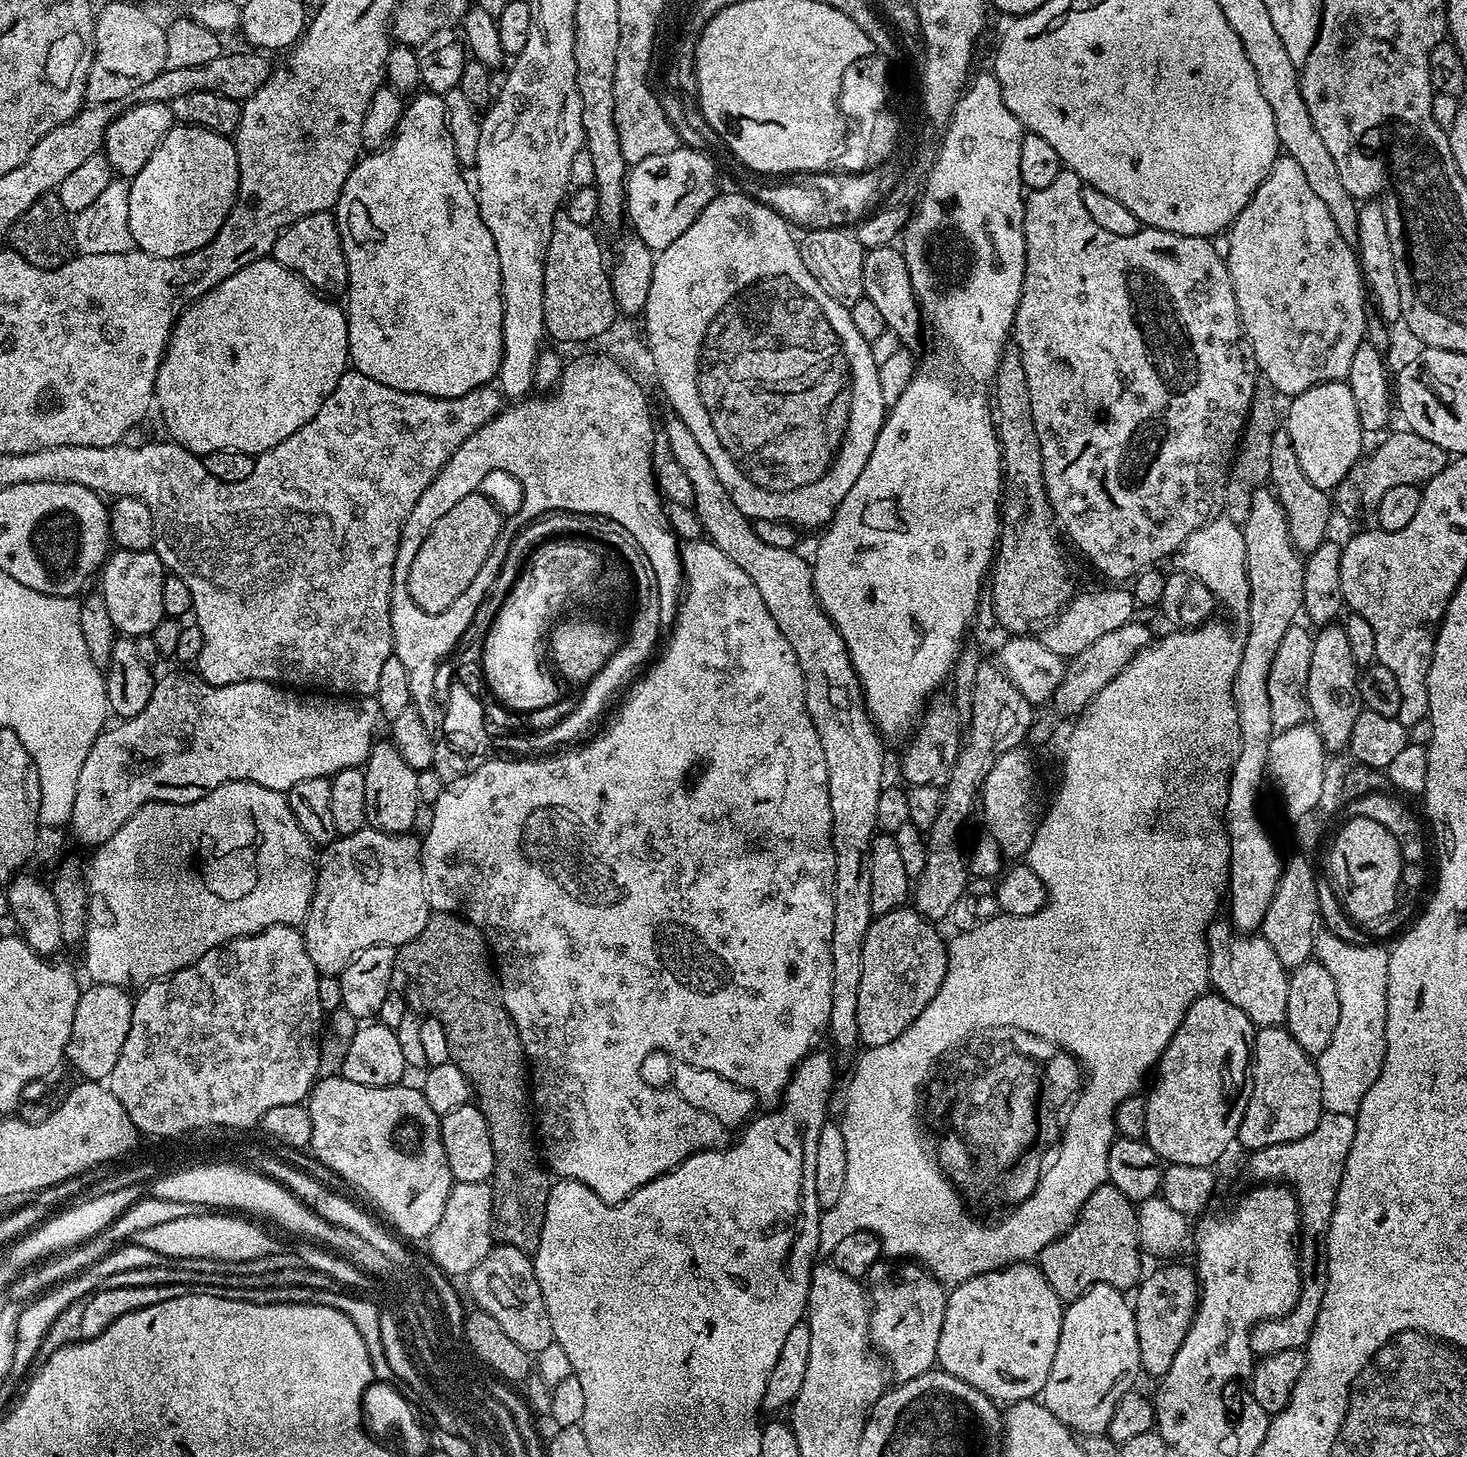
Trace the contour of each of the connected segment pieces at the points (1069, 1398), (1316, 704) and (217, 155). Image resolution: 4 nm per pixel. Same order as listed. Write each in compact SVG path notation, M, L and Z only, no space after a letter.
M1095 1284L1065 1307L1062 1330L1058 1334L1058 1350L1054 1350L1054 1366L1050 1366L1050 1378L1042 1393L1042 1403L1059 1422L1080 1436L1107 1433L1114 1406L1128 1392L1133 1391L1136 1375L1141 1375L1138 1330L1135 1328L1135 1312L1123 1291L1109 1284Z
M1339 623L1325 624L1319 632L1320 634L1312 637L1313 654L1306 687L1308 711L1311 723L1321 736L1325 749L1329 753L1340 754L1347 749L1350 732L1354 730L1354 722L1358 722L1358 714L1362 710L1358 665L1354 650L1350 650L1352 637Z
M173 126L166 134L166 138L162 138L162 142L154 150L154 154L150 154L150 162L146 162L146 166L142 166L142 170L138 170L138 174L131 177L130 180L130 234L132 235L133 245L139 251L157 256L158 258L174 258L182 254L190 254L194 250L204 248L206 242L210 242L210 238L214 238L214 234L218 234L218 230L226 222L226 218L230 214L230 210L236 205L236 191L238 190L238 158L236 157L235 143L227 136L220 136L216 132L211 132L205 128L189 128L187 126Z

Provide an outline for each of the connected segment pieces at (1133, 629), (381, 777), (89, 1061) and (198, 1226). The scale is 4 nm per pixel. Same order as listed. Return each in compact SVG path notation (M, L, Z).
M1131 622L1111 631L1110 634L1103 635L1102 638L1097 638L1088 648L1071 657L1064 678L1050 701L1052 707L1064 716L1077 717L1104 686L1118 678L1118 674L1135 658L1137 652L1144 651L1153 643L1152 631L1149 626Z
M380 738L373 743L368 761L363 764L362 771L366 778L366 824L369 828L377 828L380 832L408 834L413 831L412 823L416 820L416 811L422 808L418 794L417 769L412 768L402 758L391 739Z
M89 983L81 991L78 1006L74 1006L70 1042L66 1042L64 1047L64 1060L80 1075L77 1077L97 1082L107 1081L111 1077L118 1054L122 1054L122 1046L126 1043L126 1034L130 1034L134 1000L128 994L128 988L94 983Z
M201 1214L194 1218L177 1218L142 1230L138 1242L146 1250L158 1246L158 1254L175 1260L215 1260L217 1262L250 1262L267 1259L279 1251L278 1244L259 1223L234 1214Z

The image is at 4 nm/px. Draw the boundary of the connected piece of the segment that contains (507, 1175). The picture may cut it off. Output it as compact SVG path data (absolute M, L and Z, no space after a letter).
M437 911L429 915L418 938L399 945L398 968L416 983L425 1006L432 1011L429 1012L431 1019L442 1022L442 1030L446 1030L446 1042L450 1042L451 1063L456 1064L462 1074L466 1074L474 1093L474 1103L482 1110L488 1123L490 1142L494 1146L496 1159L490 1181L495 1231L504 1235L503 1243L535 1254L542 1234L542 1222L546 1218L550 1179L548 1180L549 1173L542 1163L542 1156L534 1139L534 1128L530 1123L530 1073L524 1058L524 1047L504 1005L498 973L484 933L459 914Z

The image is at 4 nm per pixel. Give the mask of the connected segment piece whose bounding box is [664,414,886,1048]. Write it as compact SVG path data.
M672 414L664 424L664 436L668 439L667 451L682 466L686 478L692 483L692 504L696 508L696 516L704 527L703 535L730 558L730 562L742 566L746 574L750 574L750 582L758 586L758 594L762 594L762 602L766 602L766 610L770 610L770 618L778 622L778 630L786 634L786 642L794 646L796 661L800 663L804 679L804 705L818 730L818 738L822 742L822 754L826 754L826 774L828 775L828 793L830 794L830 818L832 819L832 853L834 854L834 934L830 934L830 1018L828 1019L827 1039L832 1039L836 1048L852 1048L860 1044L858 1034L858 985L862 982L862 946L866 942L866 930L870 930L874 913L870 906L870 850L872 840L878 834L876 819L878 818L878 794L886 786L884 780L884 744L877 727L868 714L864 705L864 687L860 685L858 674L852 665L852 659L846 648L842 634L836 624L824 612L820 599L816 596L812 581L812 564L799 556L799 551L787 548L778 550L776 546L766 546L762 538L758 538L753 521L748 519L738 506L726 494L726 486L718 482L718 474L714 474L714 466L710 466L710 458L702 454L702 446L698 446L698 438L690 434L690 426L682 422L680 417Z

